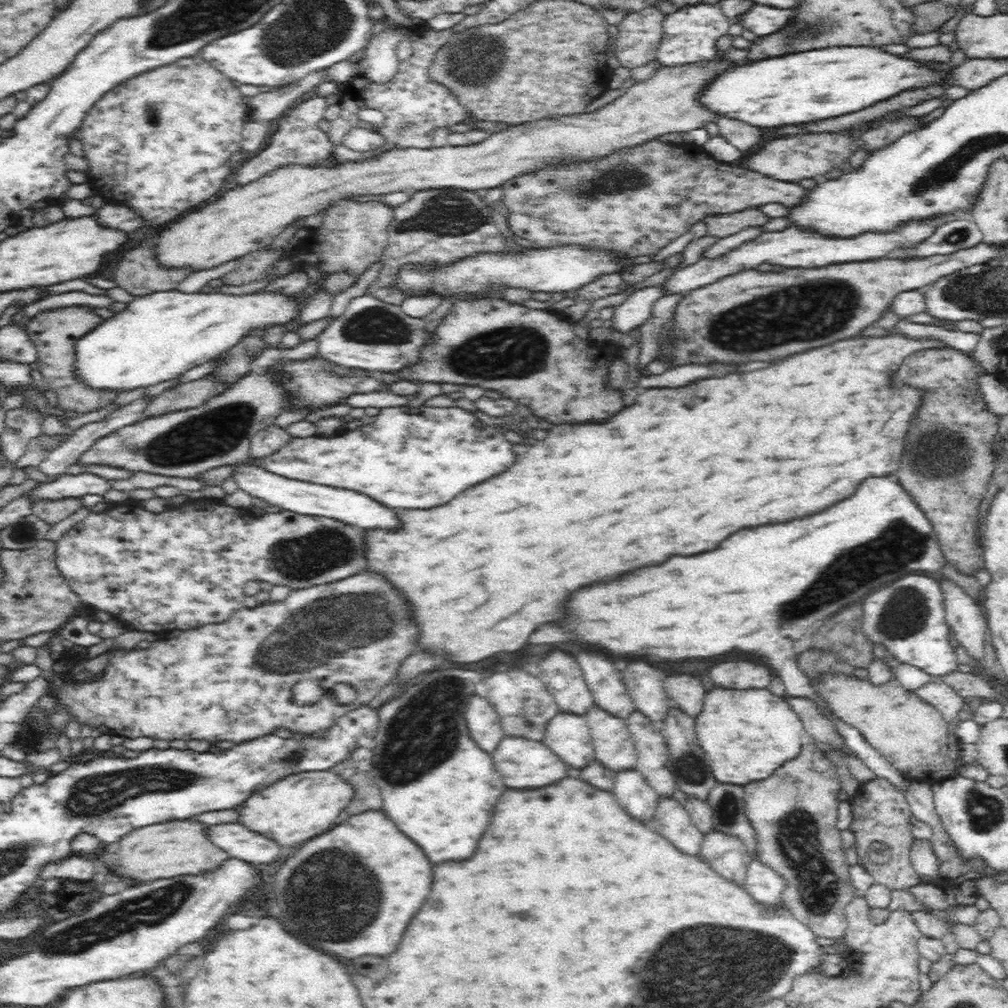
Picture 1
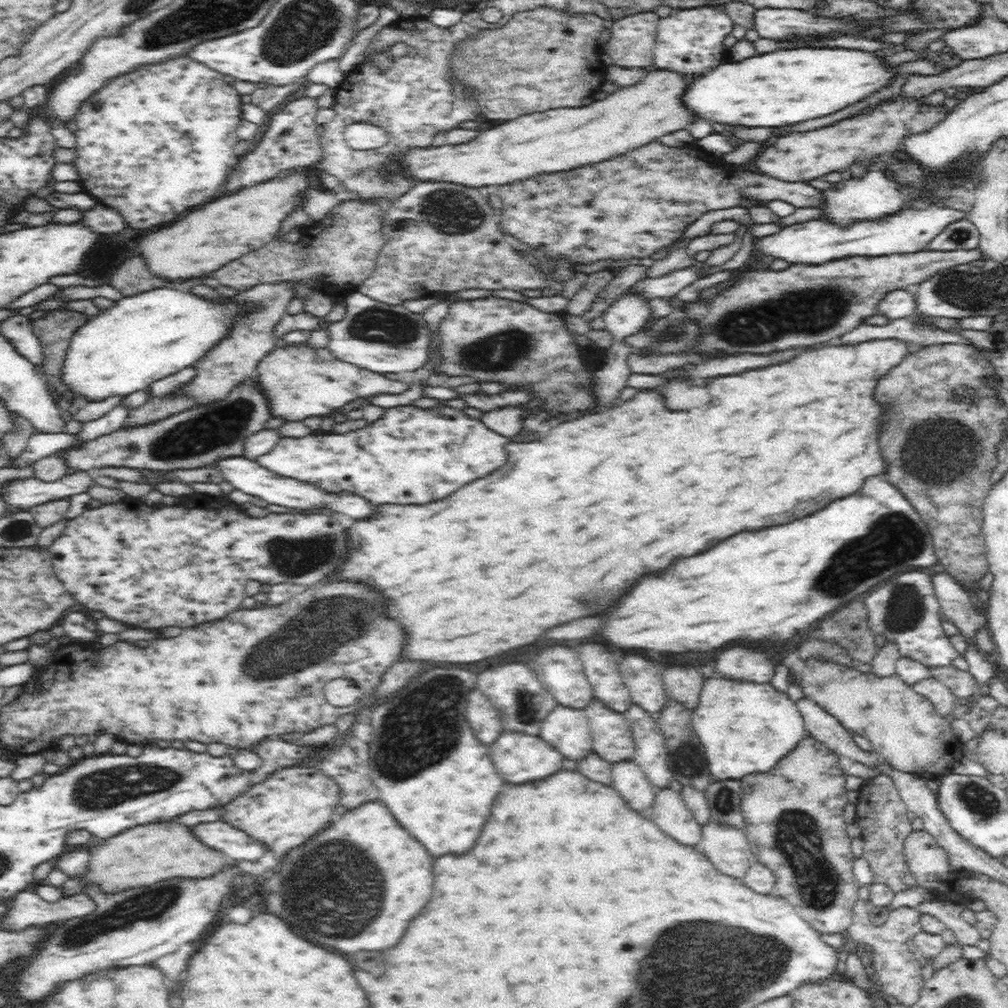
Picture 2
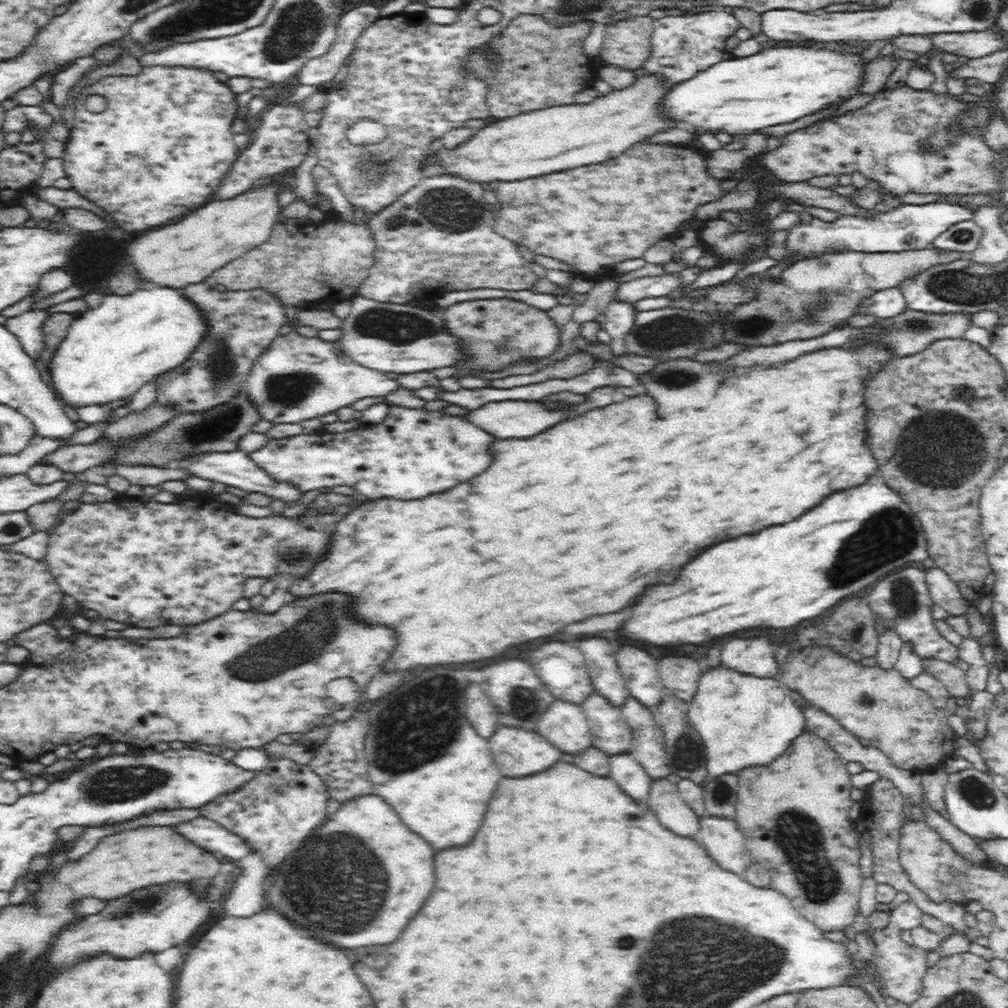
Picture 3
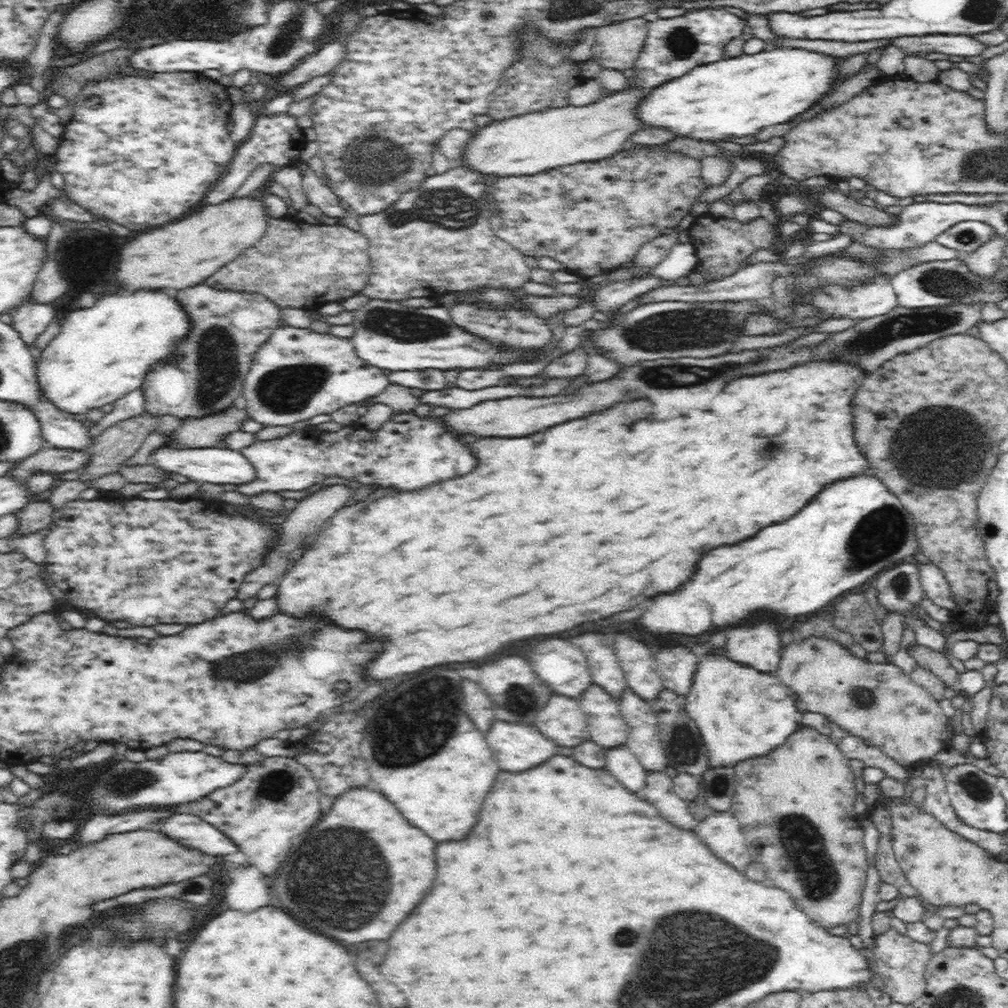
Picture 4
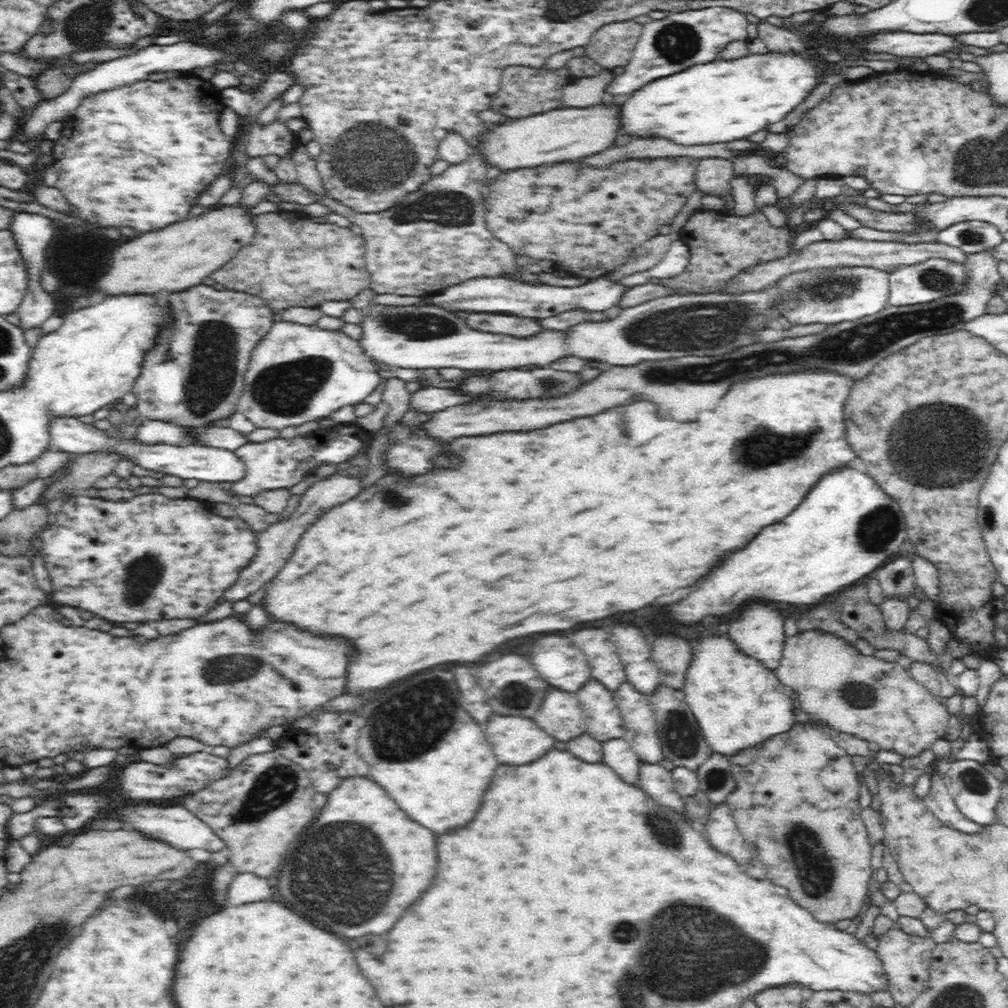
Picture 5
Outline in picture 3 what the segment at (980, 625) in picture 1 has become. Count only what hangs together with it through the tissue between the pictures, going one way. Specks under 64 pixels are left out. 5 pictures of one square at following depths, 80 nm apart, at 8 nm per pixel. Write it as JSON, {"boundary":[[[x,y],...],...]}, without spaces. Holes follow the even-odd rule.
{"boundary":[[[942,569],[926,570],[926,583],[934,604],[944,608],[950,616],[966,616],[972,601],[964,597],[958,585]]]}

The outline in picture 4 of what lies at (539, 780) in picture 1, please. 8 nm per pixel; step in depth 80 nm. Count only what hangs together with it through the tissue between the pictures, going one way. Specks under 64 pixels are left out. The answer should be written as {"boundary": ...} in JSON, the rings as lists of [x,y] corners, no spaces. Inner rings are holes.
{"boundary":[[[498,718],[493,728],[484,734],[488,747],[492,750],[493,757],[500,770],[504,772],[524,772],[538,768],[550,761],[552,756],[564,754],[564,748],[548,741],[548,738],[538,731],[532,724],[510,723]]]}

